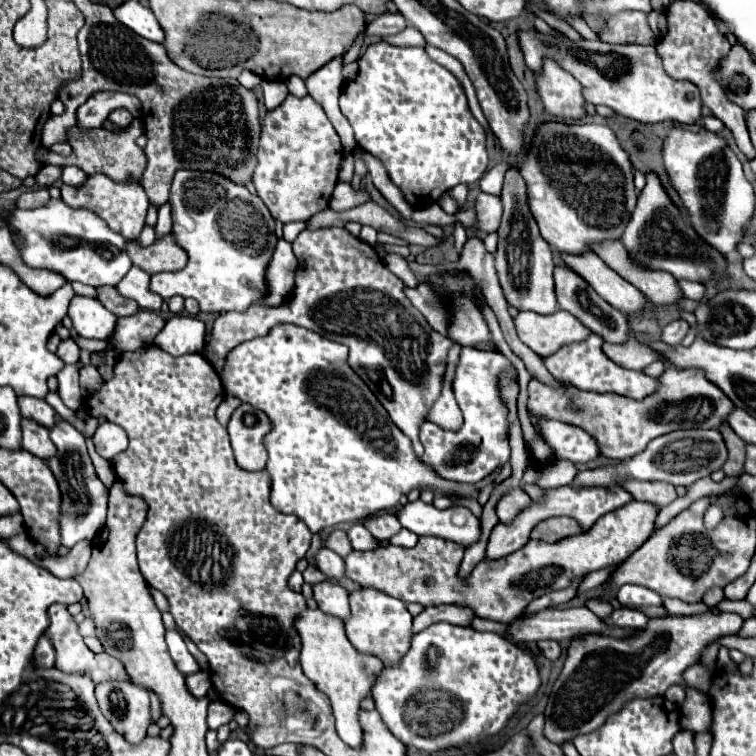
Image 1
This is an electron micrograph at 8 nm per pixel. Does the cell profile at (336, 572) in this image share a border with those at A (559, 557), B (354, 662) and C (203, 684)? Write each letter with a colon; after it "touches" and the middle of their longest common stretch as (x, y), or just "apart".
A: touches (344, 567)
B: apart
C: apart

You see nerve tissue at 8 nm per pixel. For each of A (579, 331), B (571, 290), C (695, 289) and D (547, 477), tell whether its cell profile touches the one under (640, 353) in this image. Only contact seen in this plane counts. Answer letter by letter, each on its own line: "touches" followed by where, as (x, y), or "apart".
A: apart
B: touches (620, 344)
C: apart
D: apart

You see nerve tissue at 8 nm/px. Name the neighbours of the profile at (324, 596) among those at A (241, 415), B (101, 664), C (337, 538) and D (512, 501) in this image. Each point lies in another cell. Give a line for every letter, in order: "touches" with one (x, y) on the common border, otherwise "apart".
A: apart
B: apart
C: apart
D: apart

